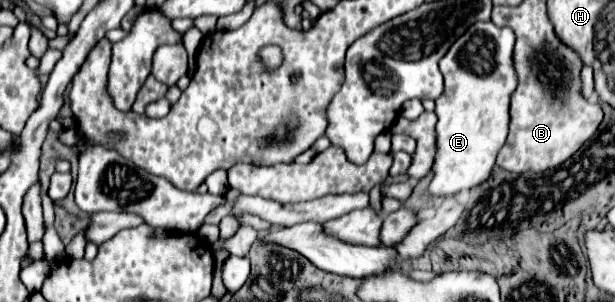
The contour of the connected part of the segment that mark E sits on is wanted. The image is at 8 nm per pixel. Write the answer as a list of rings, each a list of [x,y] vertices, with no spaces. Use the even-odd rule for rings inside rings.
[[[476,22],[440,60],[444,92],[436,98],[438,156],[434,160],[434,178],[428,194],[438,198],[452,196],[482,184],[490,176],[496,154],[508,136],[510,94],[518,84],[512,56],[514,32],[510,28],[498,28],[492,22]]]

